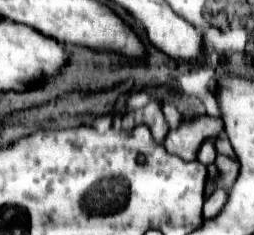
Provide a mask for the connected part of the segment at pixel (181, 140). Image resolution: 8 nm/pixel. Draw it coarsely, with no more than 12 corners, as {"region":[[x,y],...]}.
{"region":[[214,117],[182,121],[170,131],[168,153],[194,161],[206,137],[218,137],[224,123]]}

